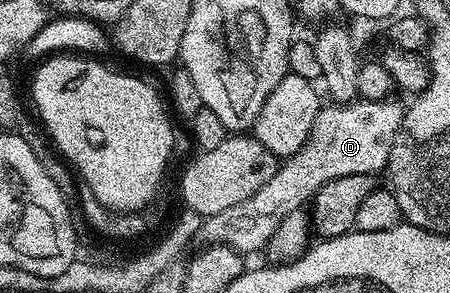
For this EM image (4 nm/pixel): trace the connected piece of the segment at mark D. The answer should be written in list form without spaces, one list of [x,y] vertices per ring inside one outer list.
[[[356,98],[351,101],[349,104],[336,104],[334,102],[328,103],[327,105],[320,107],[319,113],[317,114],[317,118],[313,124],[313,130],[309,134],[309,138],[305,142],[305,146],[300,150],[297,154],[284,159],[282,163],[279,165],[279,169],[275,171],[273,174],[273,178],[269,178],[269,182],[265,182],[265,186],[261,186],[261,190],[257,190],[257,194],[253,194],[253,198],[245,198],[245,202],[237,202],[237,206],[229,206],[229,210],[221,210],[221,214],[213,214],[212,216],[206,217],[203,222],[203,226],[201,229],[201,236],[204,241],[214,242],[216,244],[227,244],[230,248],[235,249],[236,252],[240,254],[248,254],[247,252],[255,252],[258,248],[261,250],[266,249],[268,244],[277,230],[278,226],[280,226],[281,222],[289,213],[293,211],[297,211],[304,207],[306,200],[307,203],[314,197],[315,193],[319,191],[321,186],[325,186],[330,180],[336,180],[337,178],[345,178],[349,174],[365,174],[366,176],[375,176],[376,174],[382,173],[384,169],[387,167],[387,163],[389,162],[389,154],[393,150],[393,142],[397,138],[397,134],[399,133],[399,128],[403,124],[403,113],[405,111],[404,105],[401,103],[398,104],[395,101],[395,98],[388,98],[385,100],[365,100],[362,98]]]

